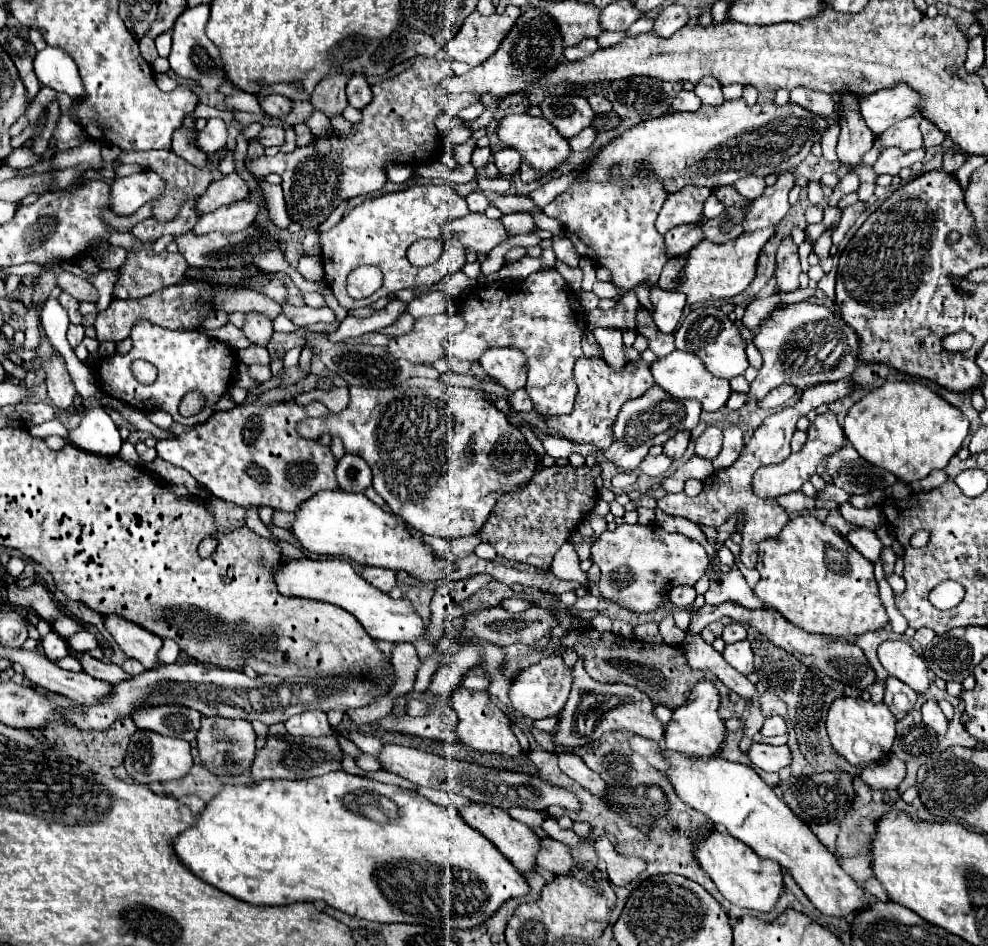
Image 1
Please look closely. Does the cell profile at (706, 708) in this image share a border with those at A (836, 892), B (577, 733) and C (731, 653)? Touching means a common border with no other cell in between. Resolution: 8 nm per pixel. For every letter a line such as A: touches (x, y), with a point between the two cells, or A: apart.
A: touches (690, 755)
B: touches (664, 735)
C: apart

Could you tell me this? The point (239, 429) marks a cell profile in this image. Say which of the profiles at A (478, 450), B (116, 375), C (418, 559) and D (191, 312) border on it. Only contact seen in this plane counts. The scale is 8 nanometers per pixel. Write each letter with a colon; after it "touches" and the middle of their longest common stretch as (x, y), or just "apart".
A: touches (300, 435)
B: touches (204, 421)
C: touches (313, 494)
D: apart

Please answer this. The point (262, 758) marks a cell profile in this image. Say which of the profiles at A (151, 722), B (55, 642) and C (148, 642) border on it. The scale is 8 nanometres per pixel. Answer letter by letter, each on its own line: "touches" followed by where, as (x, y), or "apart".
A: apart
B: apart
C: apart

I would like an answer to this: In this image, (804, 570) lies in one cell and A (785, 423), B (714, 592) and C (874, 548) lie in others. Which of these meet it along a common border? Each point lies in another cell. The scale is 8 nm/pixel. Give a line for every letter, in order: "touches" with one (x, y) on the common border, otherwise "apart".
A: touches (768, 537)
B: touches (760, 599)
C: touches (858, 551)

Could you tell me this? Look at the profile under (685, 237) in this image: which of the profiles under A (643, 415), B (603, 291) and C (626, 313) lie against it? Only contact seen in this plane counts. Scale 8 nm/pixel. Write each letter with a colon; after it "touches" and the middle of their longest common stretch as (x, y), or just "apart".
A: apart
B: apart
C: apart

